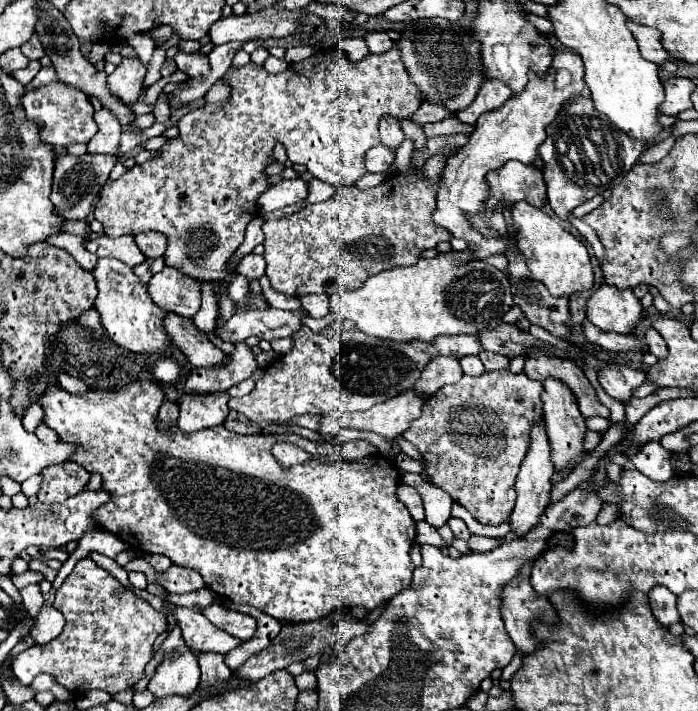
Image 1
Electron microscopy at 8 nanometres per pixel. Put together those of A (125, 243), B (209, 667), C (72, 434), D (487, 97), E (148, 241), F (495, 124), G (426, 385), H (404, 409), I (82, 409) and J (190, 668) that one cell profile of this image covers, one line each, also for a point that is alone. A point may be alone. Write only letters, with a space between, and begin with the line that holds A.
A
B
C I
D
E
F
G
H
J

